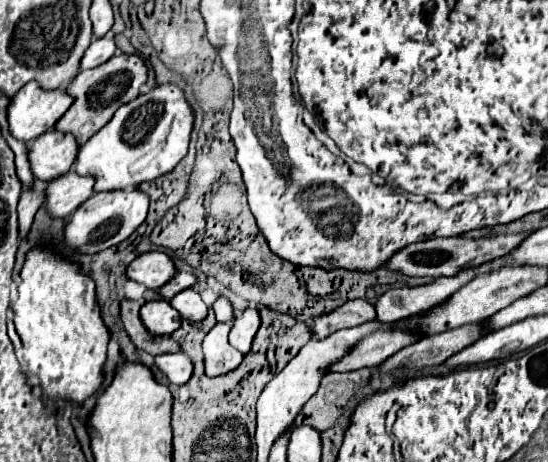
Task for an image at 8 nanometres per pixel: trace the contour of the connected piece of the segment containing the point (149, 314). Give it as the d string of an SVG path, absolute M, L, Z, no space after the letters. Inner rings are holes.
M149 300L141 308L141 320L153 336L165 336L181 326L181 314L167 300Z

